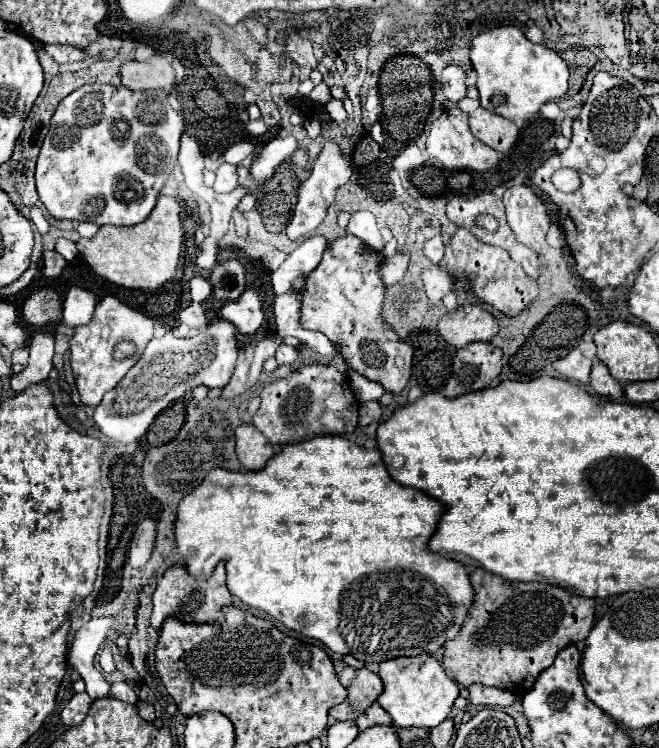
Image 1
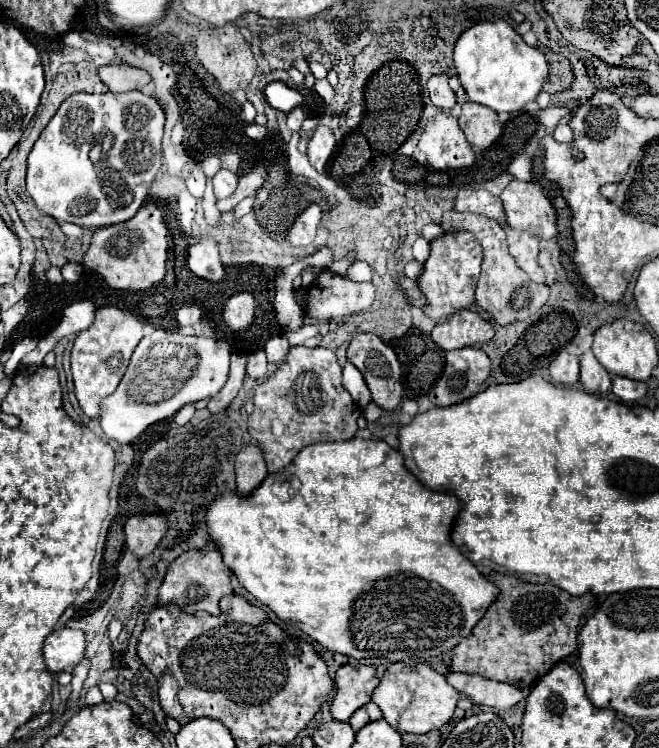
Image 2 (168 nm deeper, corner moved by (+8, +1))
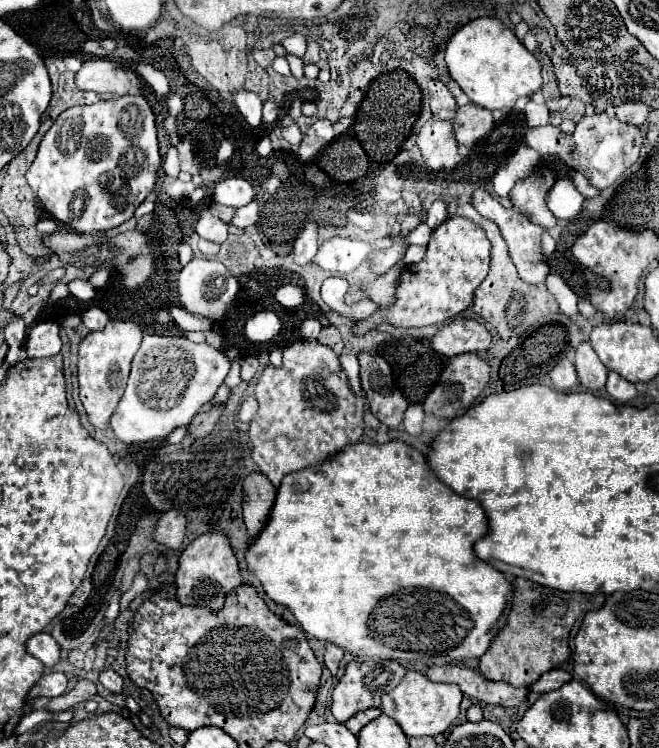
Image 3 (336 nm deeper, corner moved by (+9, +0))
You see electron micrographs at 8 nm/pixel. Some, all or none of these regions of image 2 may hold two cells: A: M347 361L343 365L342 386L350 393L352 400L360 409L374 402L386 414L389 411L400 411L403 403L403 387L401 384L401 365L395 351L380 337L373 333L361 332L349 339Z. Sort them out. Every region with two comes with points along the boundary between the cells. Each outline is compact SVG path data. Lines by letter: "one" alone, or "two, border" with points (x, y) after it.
A: two, border (347, 361), (362, 375), (372, 401)

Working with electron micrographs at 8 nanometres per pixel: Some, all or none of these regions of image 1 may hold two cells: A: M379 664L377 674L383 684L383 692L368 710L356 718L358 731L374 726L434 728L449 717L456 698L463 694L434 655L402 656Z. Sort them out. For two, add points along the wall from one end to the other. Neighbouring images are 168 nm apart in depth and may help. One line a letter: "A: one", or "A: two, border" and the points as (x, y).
A: two, border (377, 700), (377, 703), (391, 718), (393, 725)

